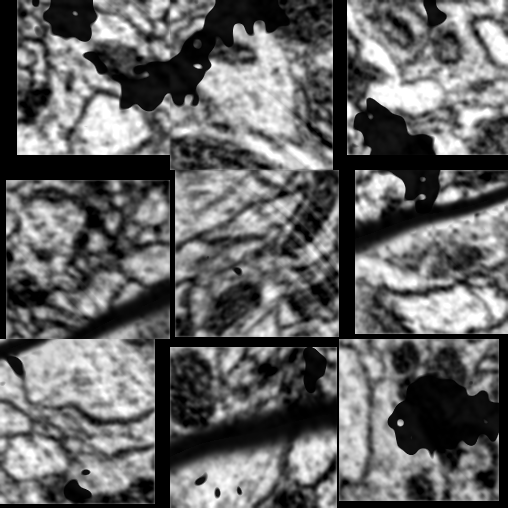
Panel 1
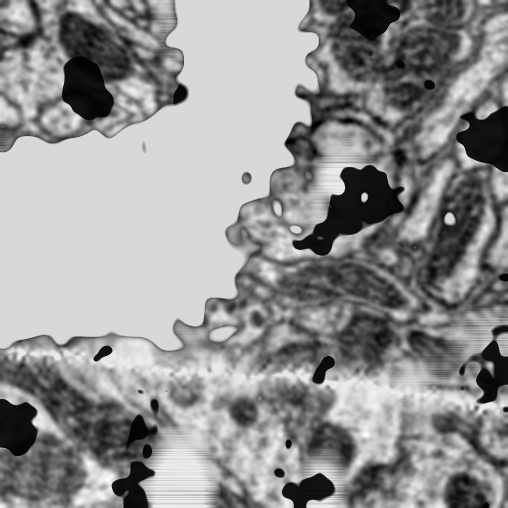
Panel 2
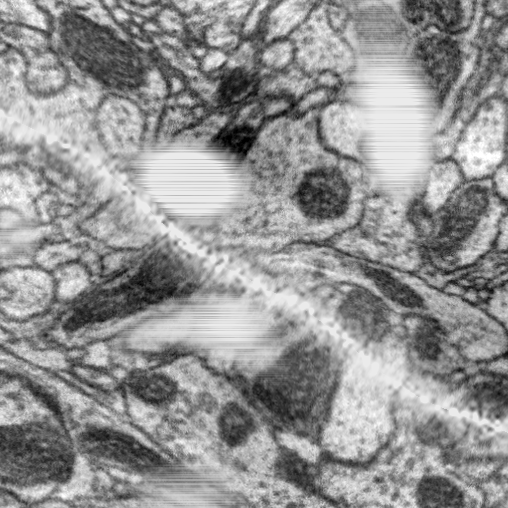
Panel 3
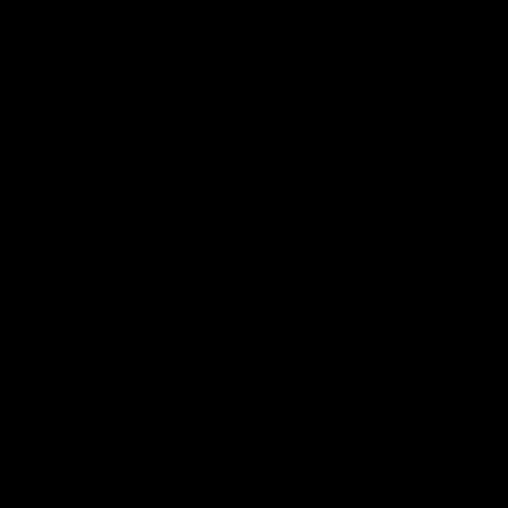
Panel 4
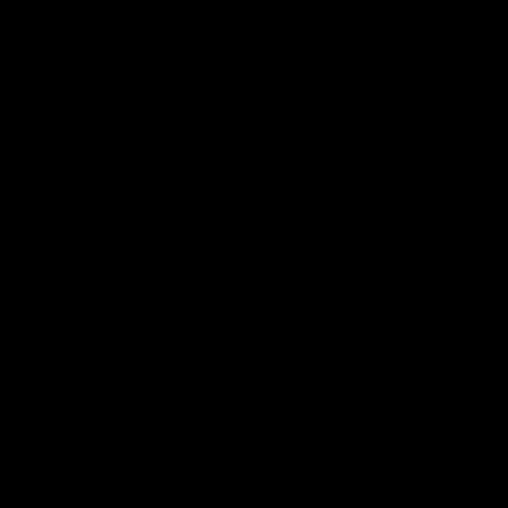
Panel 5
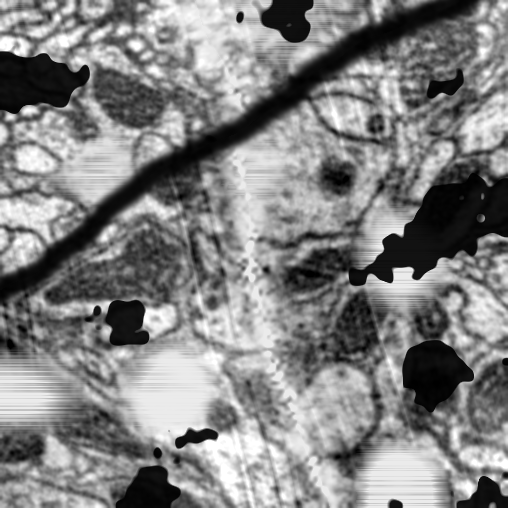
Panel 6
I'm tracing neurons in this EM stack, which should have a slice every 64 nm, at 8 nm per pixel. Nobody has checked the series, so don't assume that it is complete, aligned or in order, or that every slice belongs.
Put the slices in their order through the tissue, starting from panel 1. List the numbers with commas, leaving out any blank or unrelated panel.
1, 2, 6, 3

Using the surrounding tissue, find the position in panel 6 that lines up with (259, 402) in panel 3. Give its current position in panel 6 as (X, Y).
(244, 401)

